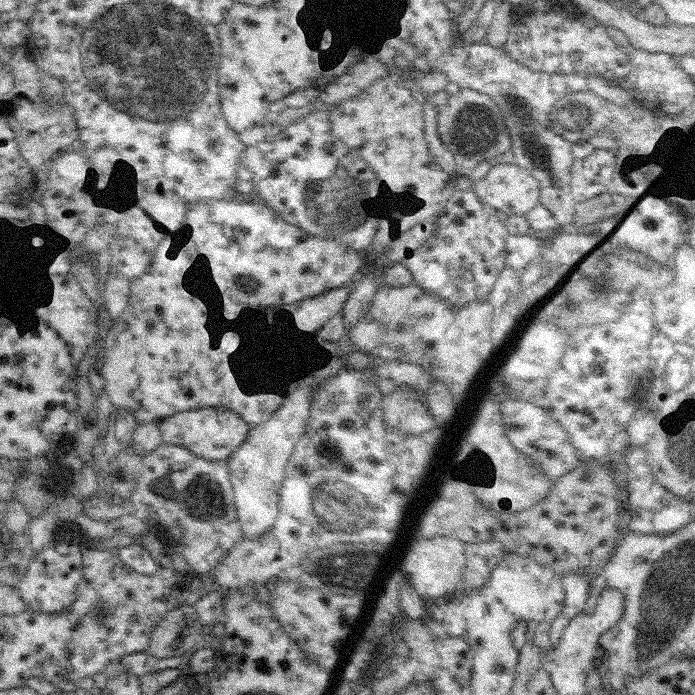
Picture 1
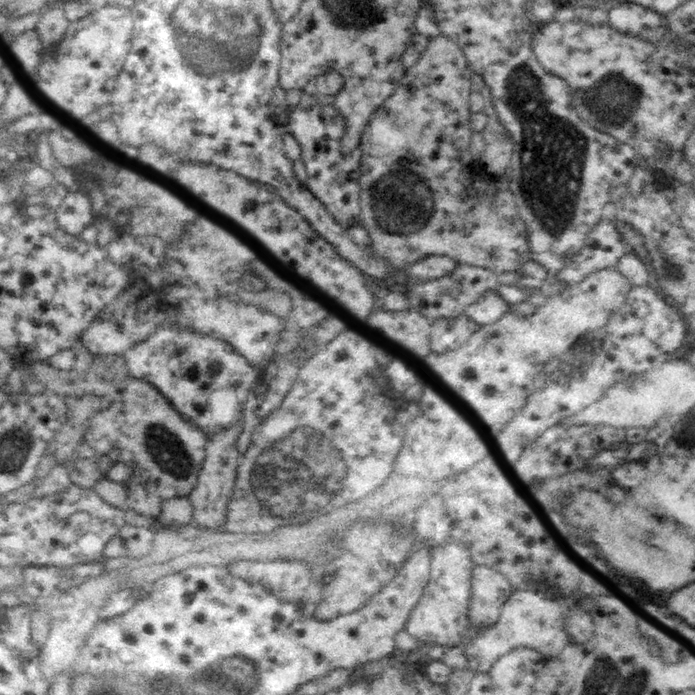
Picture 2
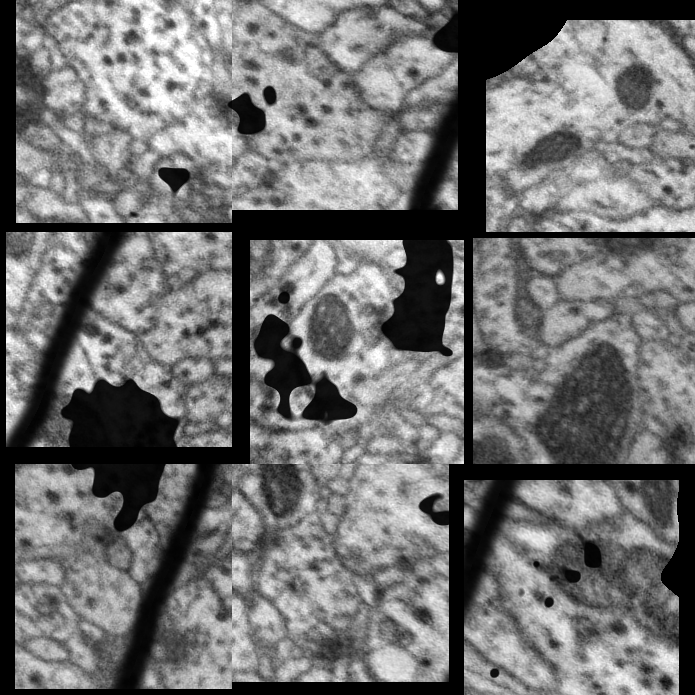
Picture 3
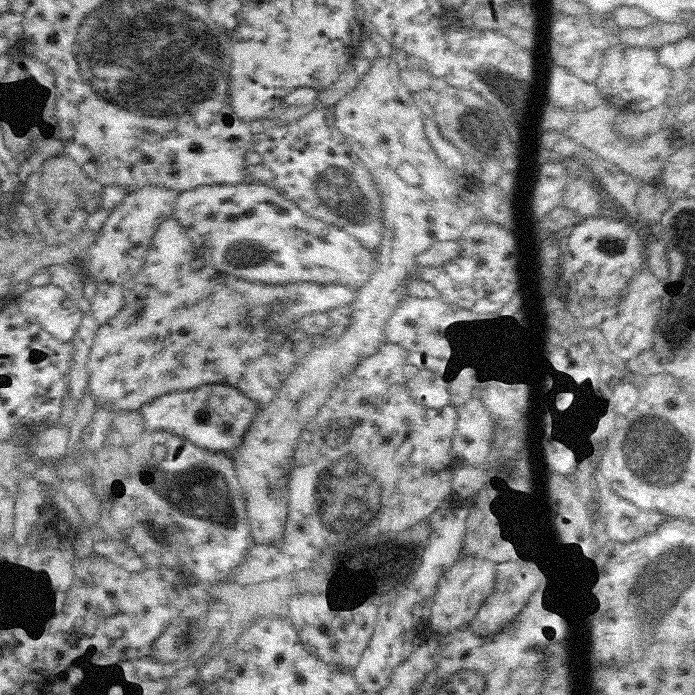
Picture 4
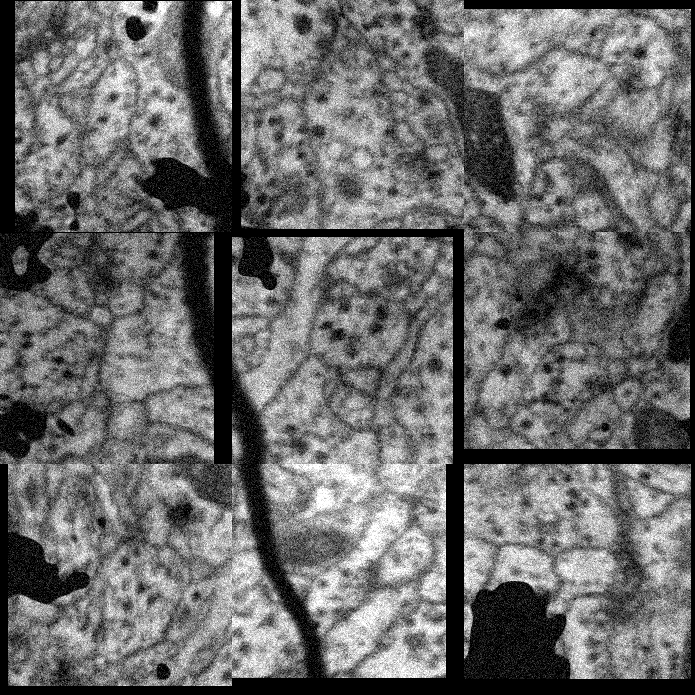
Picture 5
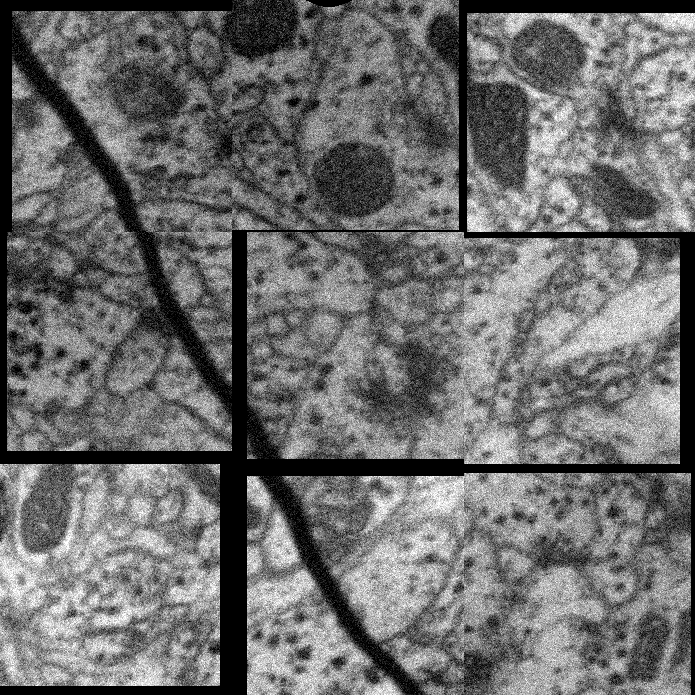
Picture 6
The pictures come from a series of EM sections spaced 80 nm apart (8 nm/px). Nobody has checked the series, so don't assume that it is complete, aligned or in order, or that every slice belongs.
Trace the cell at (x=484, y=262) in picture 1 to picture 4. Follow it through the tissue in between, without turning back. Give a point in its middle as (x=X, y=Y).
(x=489, y=272)

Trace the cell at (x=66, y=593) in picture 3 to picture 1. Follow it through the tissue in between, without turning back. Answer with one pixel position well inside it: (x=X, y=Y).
(x=405, y=323)

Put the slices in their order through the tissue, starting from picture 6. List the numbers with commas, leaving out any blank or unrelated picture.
6, 2, 3, 5, 4, 1

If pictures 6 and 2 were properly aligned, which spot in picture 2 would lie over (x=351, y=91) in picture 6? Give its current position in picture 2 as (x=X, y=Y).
(x=421, y=107)

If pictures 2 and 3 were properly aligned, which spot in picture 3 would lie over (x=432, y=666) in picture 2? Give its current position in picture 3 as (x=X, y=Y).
(x=440, y=11)

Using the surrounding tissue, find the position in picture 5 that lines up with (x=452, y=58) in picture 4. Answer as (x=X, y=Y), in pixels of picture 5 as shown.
(x=424, y=65)

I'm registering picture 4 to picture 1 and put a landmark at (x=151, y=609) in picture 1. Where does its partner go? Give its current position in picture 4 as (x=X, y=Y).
(x=147, y=618)

